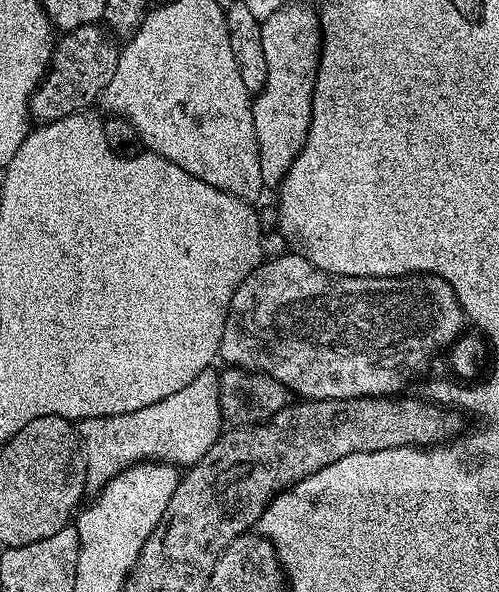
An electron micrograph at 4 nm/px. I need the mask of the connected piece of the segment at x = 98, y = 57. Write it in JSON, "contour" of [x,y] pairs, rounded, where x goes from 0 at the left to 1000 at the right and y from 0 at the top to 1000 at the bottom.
{"contour":[[[196,41],[164,42],[128,54],[112,68],[102,84],[102,108],[62,164],[60,196],[68,203],[72,198],[72,206],[92,208],[120,204],[142,191],[180,186],[182,176],[196,172],[218,147],[226,120],[234,120],[240,78],[228,73]]]}

